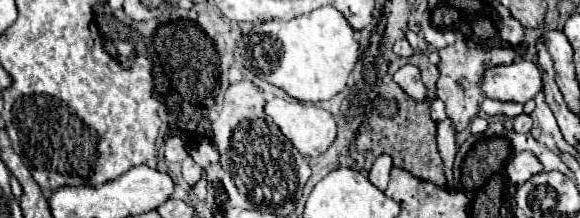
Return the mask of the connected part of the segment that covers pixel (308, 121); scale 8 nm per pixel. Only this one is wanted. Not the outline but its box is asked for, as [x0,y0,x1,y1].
[265,97,337,157]

